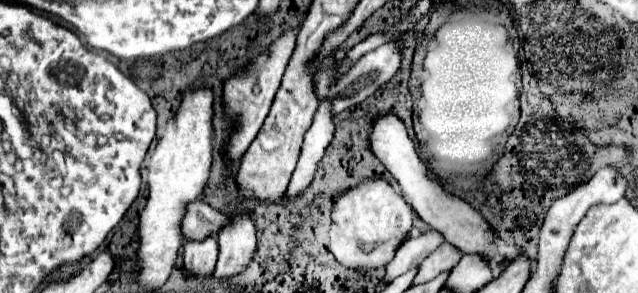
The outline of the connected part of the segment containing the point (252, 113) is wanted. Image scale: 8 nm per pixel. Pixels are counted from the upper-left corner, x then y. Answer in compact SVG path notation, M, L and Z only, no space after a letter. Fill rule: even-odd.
M300 26L280 34L260 56L252 58L248 62L248 66L244 66L242 70L238 70L236 74L232 74L226 82L224 82L224 110L230 118L234 118L238 122L238 130L230 136L230 148L228 148L228 154L230 154L230 160L232 160L232 168L236 170L238 164L240 164L240 158L242 154L248 150L250 142L254 140L254 136L258 134L264 118L268 116L268 110L270 110L270 104L280 88L280 82L282 82L282 76L284 76L284 70L288 66L288 60L292 56L292 50L296 48L296 38L298 38L298 32L300 32Z

